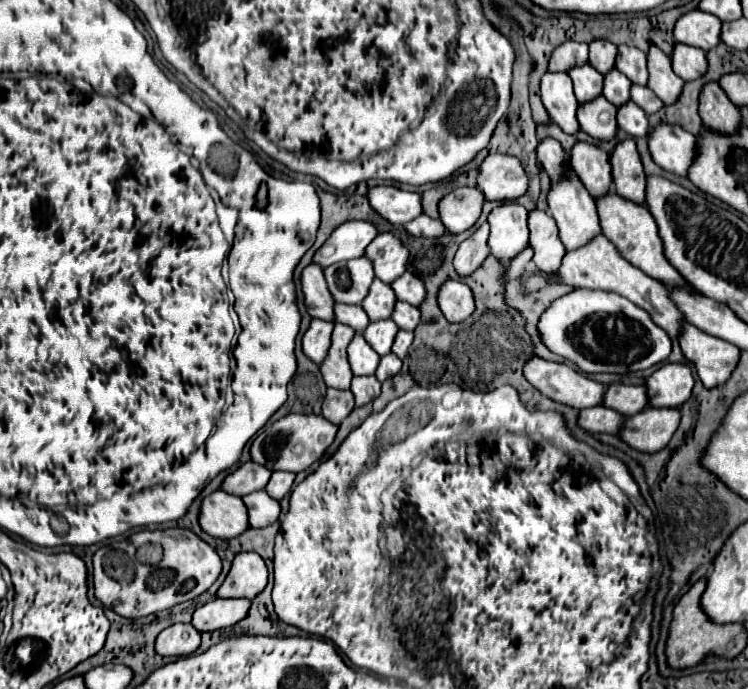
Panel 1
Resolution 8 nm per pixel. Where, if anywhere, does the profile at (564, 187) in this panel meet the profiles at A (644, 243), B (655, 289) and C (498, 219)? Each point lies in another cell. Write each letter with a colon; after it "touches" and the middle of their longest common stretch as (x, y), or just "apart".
A: touches (598, 216)
B: touches (584, 245)
C: apart

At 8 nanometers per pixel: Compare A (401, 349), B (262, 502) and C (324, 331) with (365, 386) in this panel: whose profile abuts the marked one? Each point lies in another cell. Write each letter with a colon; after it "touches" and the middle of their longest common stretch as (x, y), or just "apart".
A: apart
B: apart
C: apart

